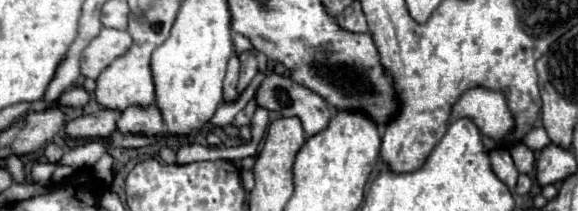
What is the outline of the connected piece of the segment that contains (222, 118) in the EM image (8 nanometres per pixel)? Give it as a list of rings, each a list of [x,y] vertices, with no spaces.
[[[260,72],[260,74],[252,80],[252,84],[246,88],[246,92],[242,94],[242,98],[240,98],[236,104],[232,104],[232,106],[228,106],[228,108],[226,108],[226,104],[220,104],[220,106],[216,108],[216,112],[214,112],[214,116],[210,118],[210,124],[214,124],[214,126],[226,126],[226,124],[230,124],[230,122],[234,120],[234,116],[236,116],[236,114],[246,106],[246,102],[252,98],[256,86],[258,86],[262,80],[264,80],[264,72]]]

